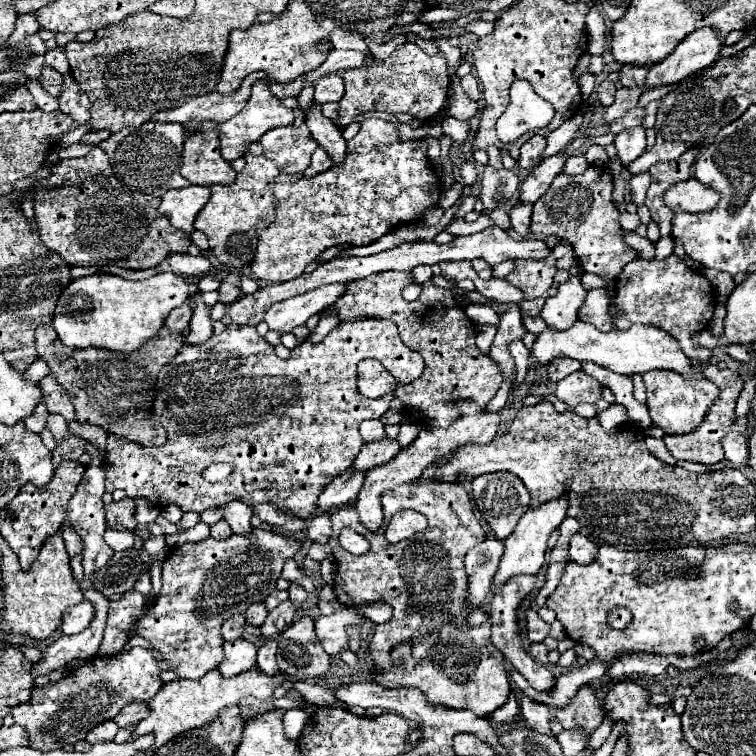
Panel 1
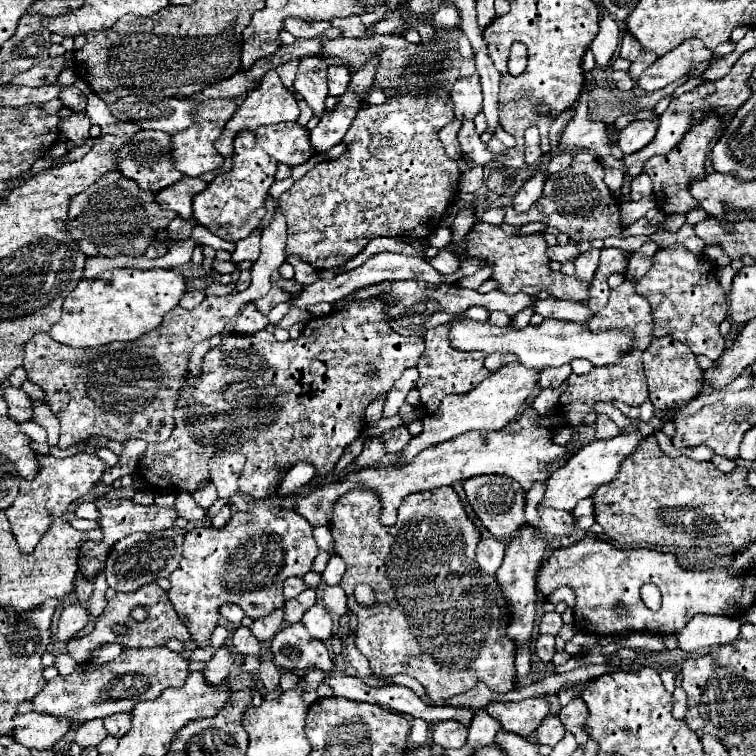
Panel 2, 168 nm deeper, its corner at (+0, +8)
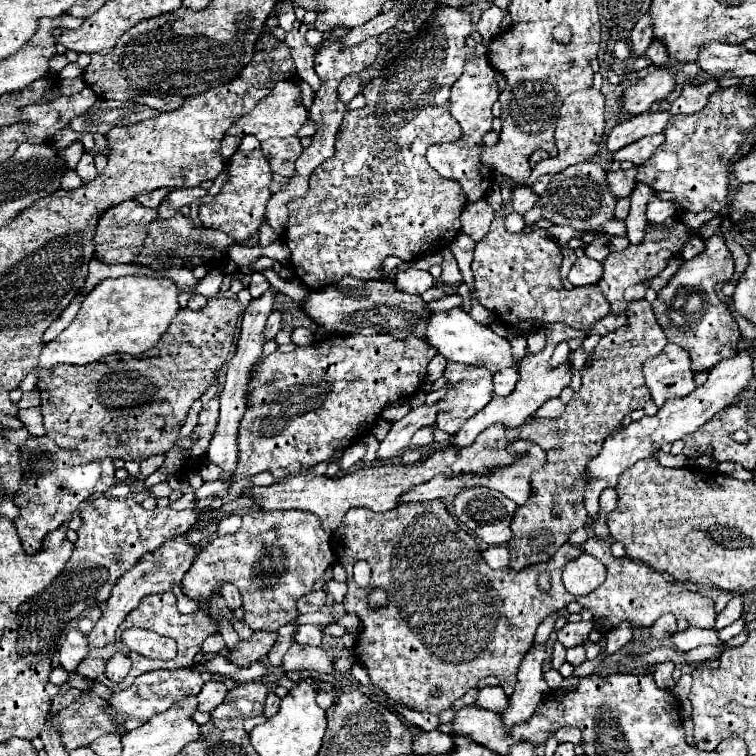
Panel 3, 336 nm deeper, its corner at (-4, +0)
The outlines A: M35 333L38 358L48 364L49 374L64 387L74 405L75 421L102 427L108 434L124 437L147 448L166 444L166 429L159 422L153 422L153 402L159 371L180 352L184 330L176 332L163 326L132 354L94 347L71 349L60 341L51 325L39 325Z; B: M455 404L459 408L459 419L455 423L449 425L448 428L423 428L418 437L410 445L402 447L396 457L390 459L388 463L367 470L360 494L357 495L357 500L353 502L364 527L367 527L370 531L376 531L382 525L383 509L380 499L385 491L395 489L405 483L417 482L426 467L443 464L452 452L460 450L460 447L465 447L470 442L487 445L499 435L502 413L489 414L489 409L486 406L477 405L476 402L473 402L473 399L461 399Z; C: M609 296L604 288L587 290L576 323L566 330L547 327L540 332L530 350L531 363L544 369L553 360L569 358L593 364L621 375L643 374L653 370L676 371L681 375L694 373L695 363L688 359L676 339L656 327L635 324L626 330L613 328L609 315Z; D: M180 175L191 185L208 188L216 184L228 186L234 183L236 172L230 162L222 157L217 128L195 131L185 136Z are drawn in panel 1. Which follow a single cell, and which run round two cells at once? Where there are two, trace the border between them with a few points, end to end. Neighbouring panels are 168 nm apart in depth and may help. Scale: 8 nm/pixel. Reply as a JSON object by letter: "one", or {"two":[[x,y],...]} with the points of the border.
{"A":"one","B":"one","C":{"two":[[579,320],[589,322],[601,331],[610,330],[612,327]]},"D":"one"}

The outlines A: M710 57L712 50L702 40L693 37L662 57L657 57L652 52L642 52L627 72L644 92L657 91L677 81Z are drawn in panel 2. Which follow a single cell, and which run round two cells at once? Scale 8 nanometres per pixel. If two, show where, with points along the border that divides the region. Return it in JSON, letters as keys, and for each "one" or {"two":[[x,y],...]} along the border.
{"A":{"two":[[658,58],[642,72],[637,82]]}}

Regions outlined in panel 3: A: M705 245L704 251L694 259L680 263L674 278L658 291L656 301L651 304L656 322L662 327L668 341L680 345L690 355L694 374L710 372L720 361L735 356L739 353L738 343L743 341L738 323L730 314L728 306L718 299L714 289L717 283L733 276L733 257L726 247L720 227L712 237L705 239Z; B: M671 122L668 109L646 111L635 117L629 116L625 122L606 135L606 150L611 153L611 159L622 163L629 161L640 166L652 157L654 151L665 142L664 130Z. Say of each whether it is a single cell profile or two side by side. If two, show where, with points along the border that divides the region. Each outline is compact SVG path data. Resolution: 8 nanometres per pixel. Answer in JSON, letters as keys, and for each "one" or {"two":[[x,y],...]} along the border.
{"A":"one","B":{"two":[[662,133],[647,134],[611,153]]}}

